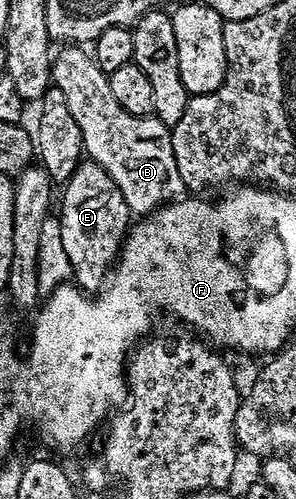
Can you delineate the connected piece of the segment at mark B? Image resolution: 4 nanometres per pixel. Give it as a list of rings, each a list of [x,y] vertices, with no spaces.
[[[72,43],[61,49],[64,50],[60,54],[56,53],[51,62],[51,80],[55,88],[66,95],[66,107],[70,107],[74,123],[78,123],[78,131],[82,131],[84,153],[94,163],[98,163],[98,167],[102,167],[102,171],[106,171],[110,179],[114,179],[118,191],[122,191],[122,199],[126,199],[129,214],[148,215],[160,206],[167,205],[169,201],[177,200],[185,192],[185,187],[178,175],[178,163],[174,159],[169,126],[163,125],[155,115],[139,117],[118,107],[118,99],[114,99],[114,91],[110,91],[108,74],[96,66],[95,56],[89,50],[88,53],[84,50],[87,48]]]

